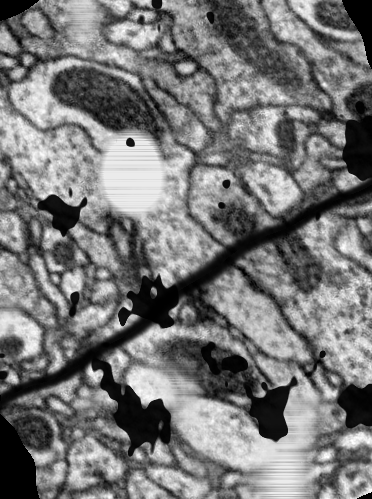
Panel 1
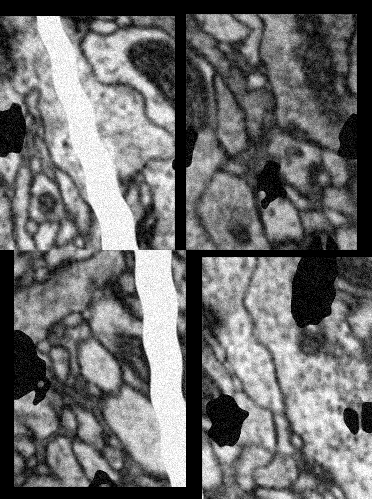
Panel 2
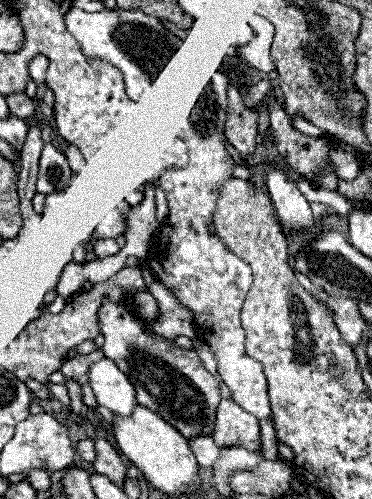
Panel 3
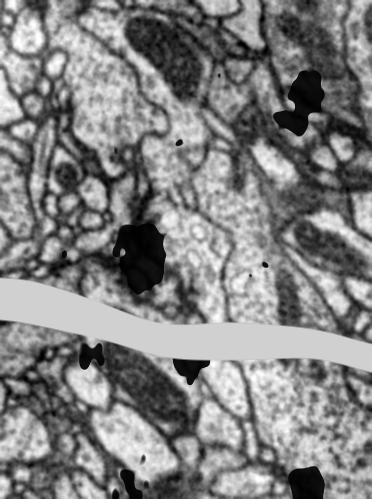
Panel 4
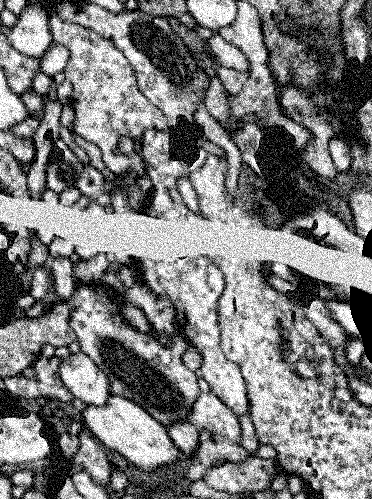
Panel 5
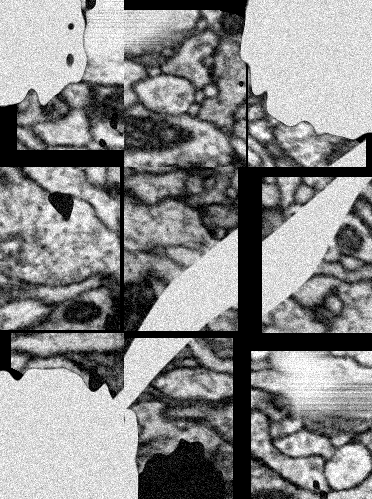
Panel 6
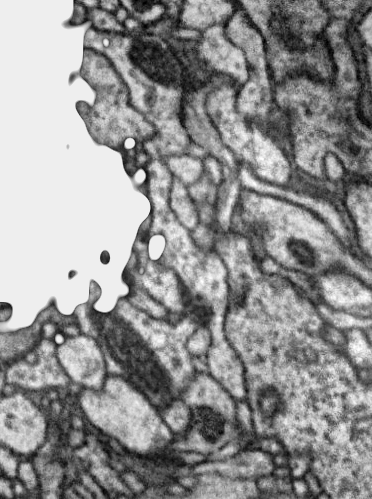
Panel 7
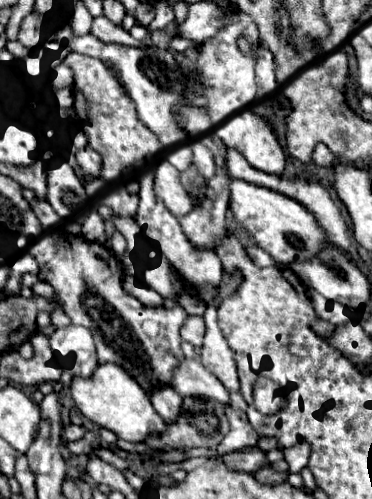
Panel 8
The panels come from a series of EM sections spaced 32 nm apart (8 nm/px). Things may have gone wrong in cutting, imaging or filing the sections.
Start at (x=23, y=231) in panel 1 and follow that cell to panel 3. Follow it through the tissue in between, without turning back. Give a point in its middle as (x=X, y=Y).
(x=14, y=130)

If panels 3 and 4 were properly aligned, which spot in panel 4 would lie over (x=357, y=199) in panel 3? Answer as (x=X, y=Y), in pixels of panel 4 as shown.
(x=357, y=179)

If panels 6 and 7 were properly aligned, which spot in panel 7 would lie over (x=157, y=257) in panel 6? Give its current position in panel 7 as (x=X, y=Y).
(x=206, y=229)

